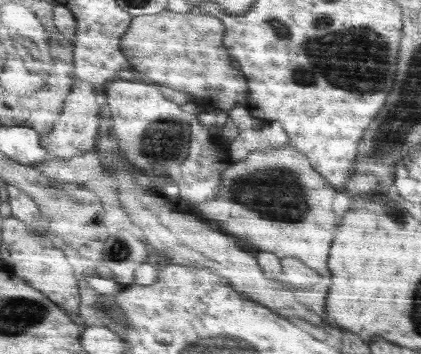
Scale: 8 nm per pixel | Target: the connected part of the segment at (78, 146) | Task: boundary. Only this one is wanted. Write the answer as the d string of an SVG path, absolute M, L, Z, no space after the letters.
M79 82L79 86L75 86L75 92L68 96L68 102L65 105L63 116L60 122L54 128L54 131L41 138L41 143L57 156L61 158L71 158L71 156L81 156L85 152L96 149L96 144L101 132L101 112L103 106L97 100L97 86L93 82Z

